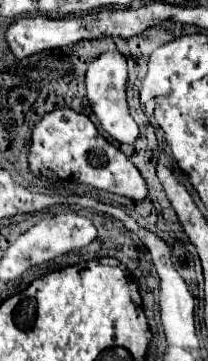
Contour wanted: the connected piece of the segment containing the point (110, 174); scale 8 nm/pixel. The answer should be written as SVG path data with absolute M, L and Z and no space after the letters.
M55 109L45 113L31 133L29 145L29 171L39 175L41 171L51 171L59 179L71 179L81 185L103 189L131 201L143 201L147 197L147 183L141 177L139 169L117 149L113 147L93 125L93 121L73 109Z

